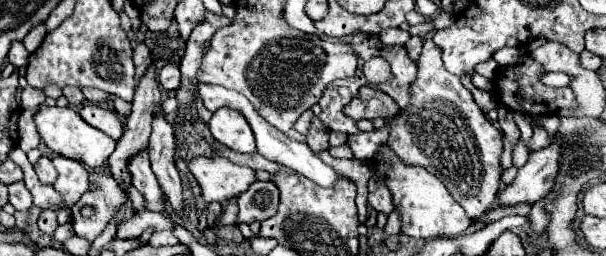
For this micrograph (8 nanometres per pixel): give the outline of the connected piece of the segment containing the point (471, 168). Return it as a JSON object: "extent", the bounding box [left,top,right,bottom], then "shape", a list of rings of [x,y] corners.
{"extent":[385,39,501,217],"shape":[[[431,39],[423,43],[417,61],[417,79],[409,91],[411,103],[385,119],[391,133],[391,149],[405,163],[421,165],[433,173],[469,217],[485,215],[497,201],[501,183],[501,131],[483,115],[459,77],[445,71],[441,51]]]}

